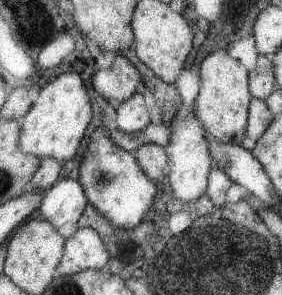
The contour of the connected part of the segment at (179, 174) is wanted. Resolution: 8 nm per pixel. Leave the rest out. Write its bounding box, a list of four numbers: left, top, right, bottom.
[167,113,213,203]

